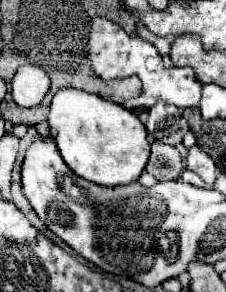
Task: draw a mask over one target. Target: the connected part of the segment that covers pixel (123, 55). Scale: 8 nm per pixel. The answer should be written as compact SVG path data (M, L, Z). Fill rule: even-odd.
M93 18L93 30L89 38L89 58L93 64L93 70L97 76L105 80L113 78L125 78L125 76L139 76L143 82L143 94L135 100L131 100L133 108L151 108L157 100L179 106L179 108L193 108L199 106L201 100L201 82L195 78L195 72L191 68L171 68L167 70L163 66L161 54L151 42L145 42L141 38L129 36L123 28L113 24L107 18Z

